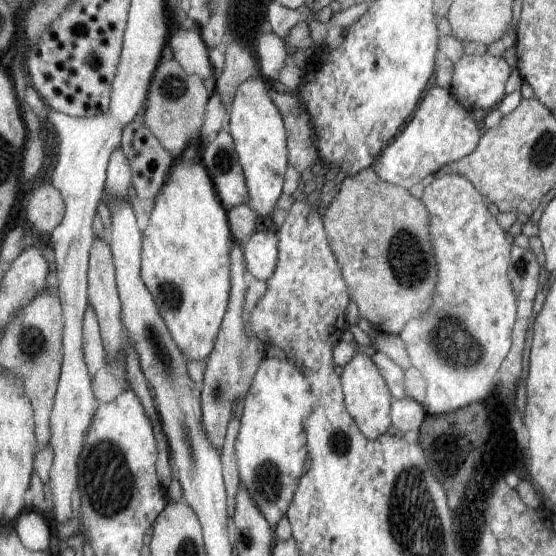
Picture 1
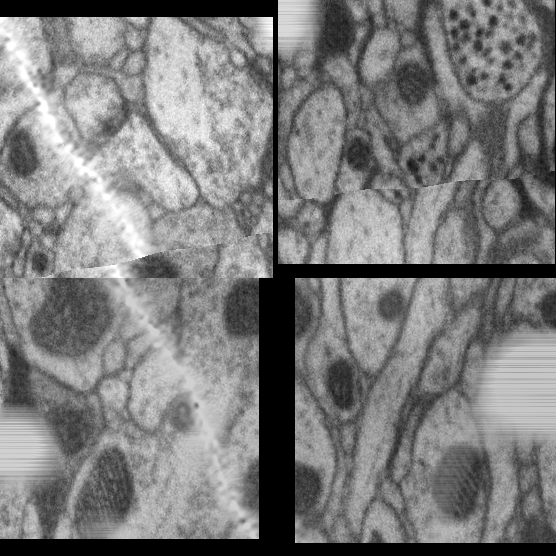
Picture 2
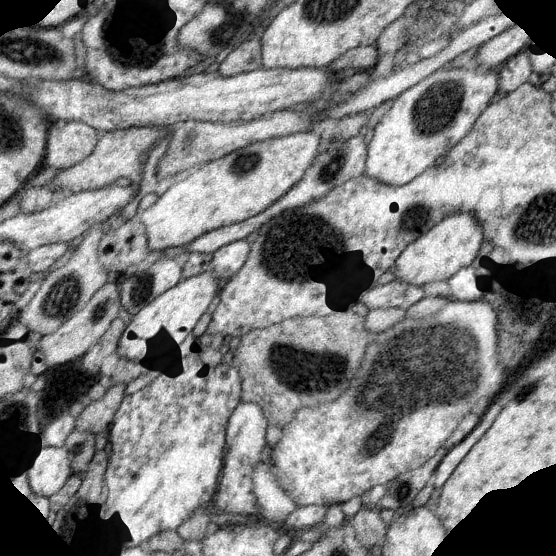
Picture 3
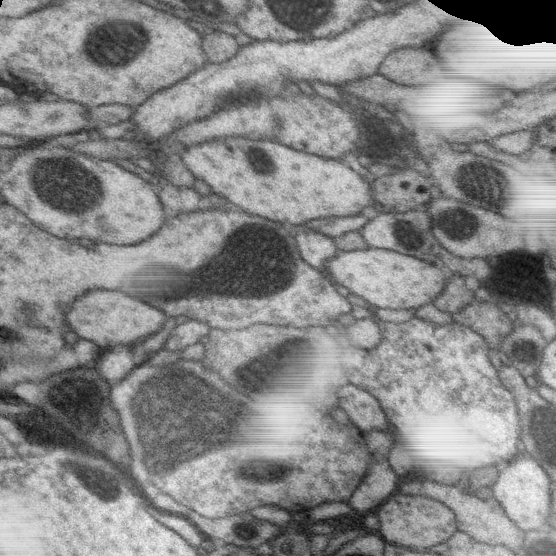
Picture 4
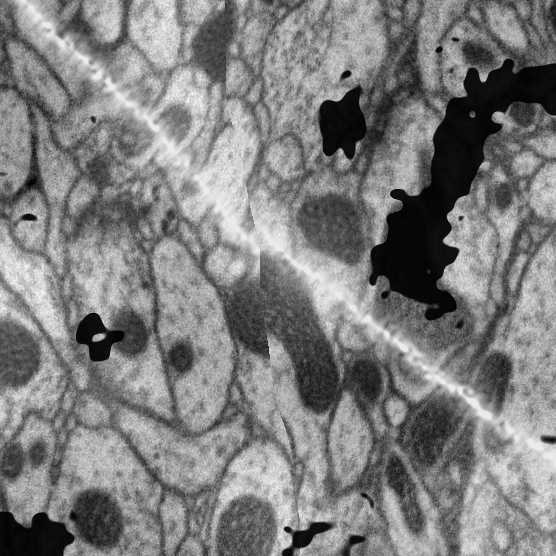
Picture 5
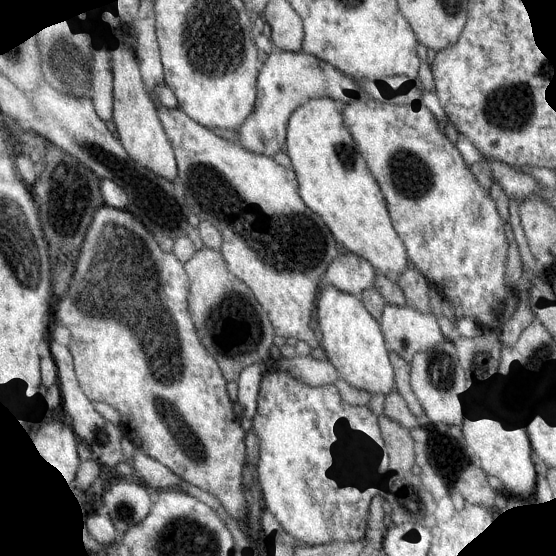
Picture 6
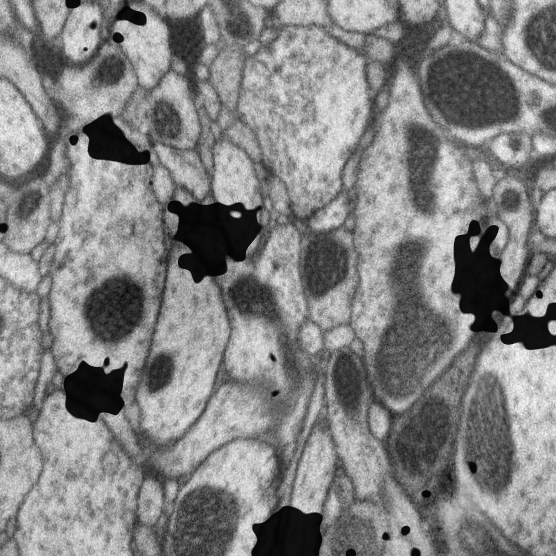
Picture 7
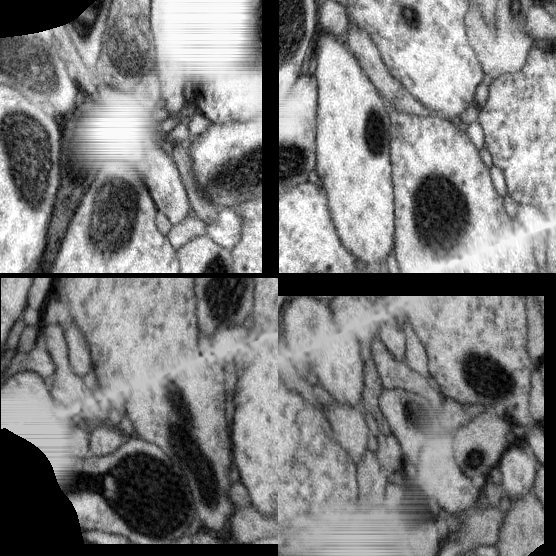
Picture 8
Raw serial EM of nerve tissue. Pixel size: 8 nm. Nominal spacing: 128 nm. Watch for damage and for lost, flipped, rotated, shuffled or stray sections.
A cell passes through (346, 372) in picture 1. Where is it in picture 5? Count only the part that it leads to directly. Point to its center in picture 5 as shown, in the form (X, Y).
(351, 442)

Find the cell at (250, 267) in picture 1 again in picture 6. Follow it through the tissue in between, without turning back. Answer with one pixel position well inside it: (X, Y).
(349, 272)

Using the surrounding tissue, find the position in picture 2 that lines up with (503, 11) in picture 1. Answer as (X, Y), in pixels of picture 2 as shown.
(65, 34)

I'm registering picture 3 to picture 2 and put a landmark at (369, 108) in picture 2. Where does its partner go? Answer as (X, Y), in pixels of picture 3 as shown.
(106, 319)

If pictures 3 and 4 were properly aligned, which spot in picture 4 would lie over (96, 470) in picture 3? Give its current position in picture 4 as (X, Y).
(512, 391)

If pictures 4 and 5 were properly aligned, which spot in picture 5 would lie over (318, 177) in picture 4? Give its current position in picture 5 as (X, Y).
(167, 282)

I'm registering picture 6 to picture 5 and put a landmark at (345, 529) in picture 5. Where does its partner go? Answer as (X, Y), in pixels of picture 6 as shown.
(100, 70)

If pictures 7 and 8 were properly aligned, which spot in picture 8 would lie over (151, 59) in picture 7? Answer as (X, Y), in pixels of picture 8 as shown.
(438, 475)

